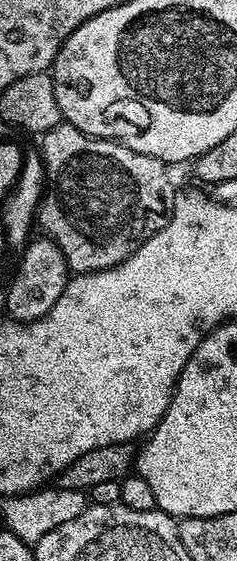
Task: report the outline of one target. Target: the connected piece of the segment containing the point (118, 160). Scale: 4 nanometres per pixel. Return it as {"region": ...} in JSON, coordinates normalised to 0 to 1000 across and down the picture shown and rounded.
{"region":[[[257,219],[228,225],[203,237],[181,239],[177,278],[186,291],[186,312],[194,335],[181,340],[181,353],[160,371],[160,401],[190,408],[198,421],[262,447],[262,455],[287,463],[291,481],[308,488],[392,487],[481,476],[515,469],[570,447],[608,430],[624,430],[726,389],[726,364],[743,353],[747,332],[726,332],[726,316],[709,310],[713,296],[696,289],[650,283],[633,276],[599,276],[599,269],[565,269],[549,262],[511,258],[502,251],[451,244],[384,244],[346,234],[329,234],[308,223]]]}

